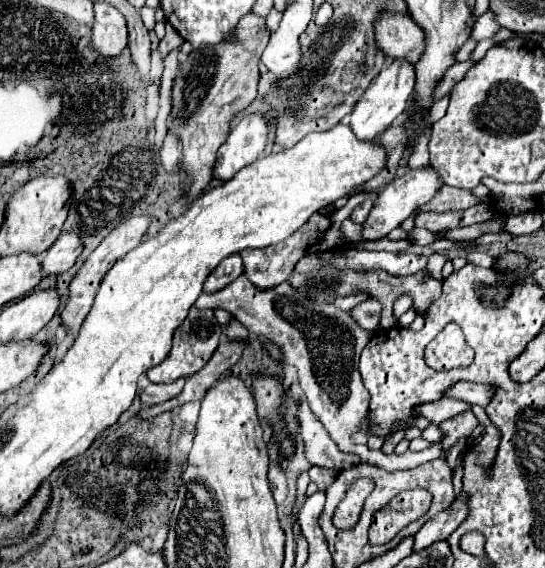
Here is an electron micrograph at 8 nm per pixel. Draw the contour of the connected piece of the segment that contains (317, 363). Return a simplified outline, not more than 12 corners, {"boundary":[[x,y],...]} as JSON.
{"boundary":[[242,273],[198,309],[222,307],[280,347],[342,453],[386,471],[404,455],[366,447],[370,395],[352,367],[372,334],[290,283]]}

